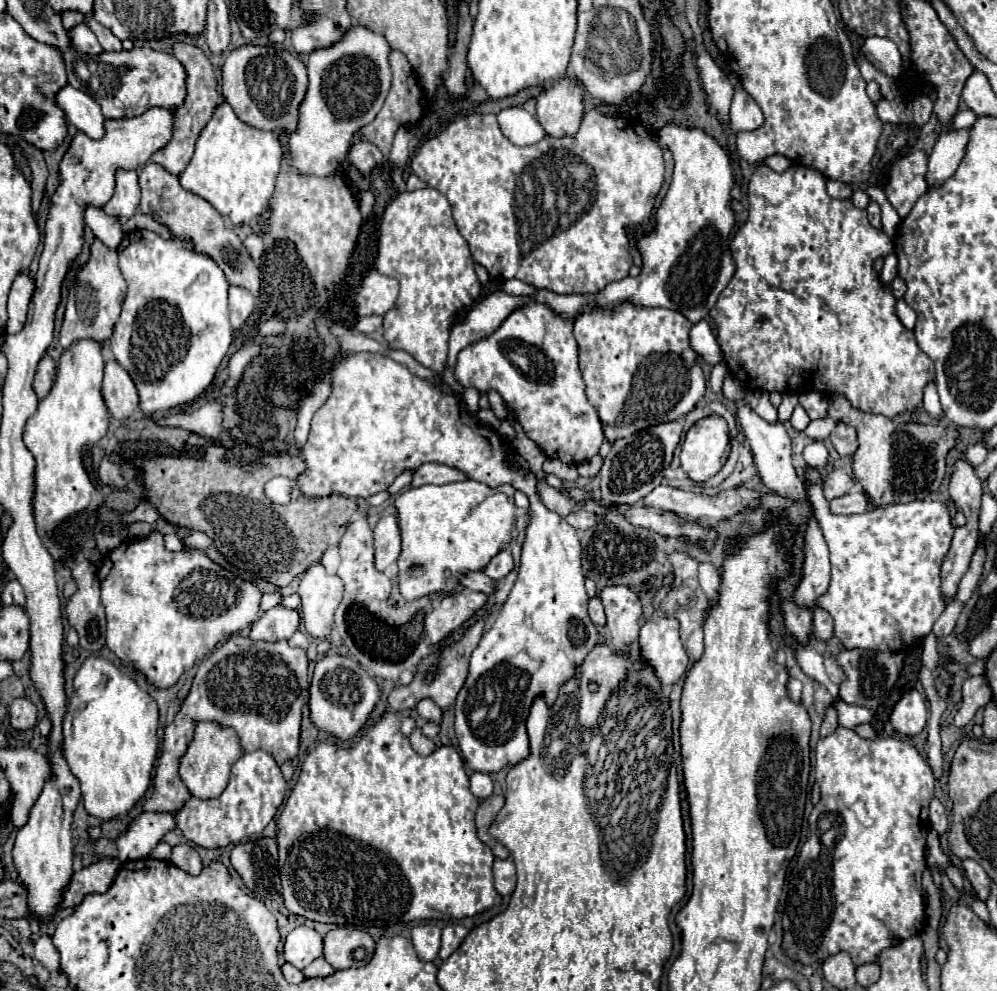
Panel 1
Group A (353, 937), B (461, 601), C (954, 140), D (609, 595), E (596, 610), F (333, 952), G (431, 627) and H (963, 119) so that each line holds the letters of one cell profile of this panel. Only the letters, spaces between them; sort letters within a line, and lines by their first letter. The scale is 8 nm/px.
A F
B G
C
D
E
H

